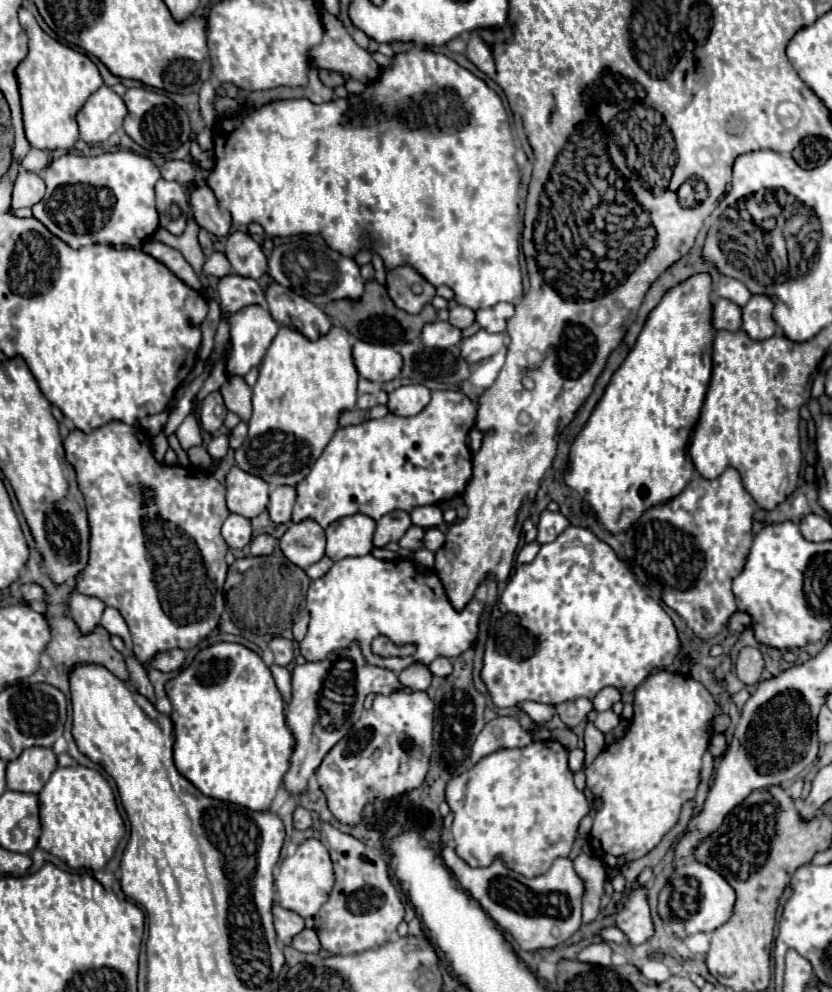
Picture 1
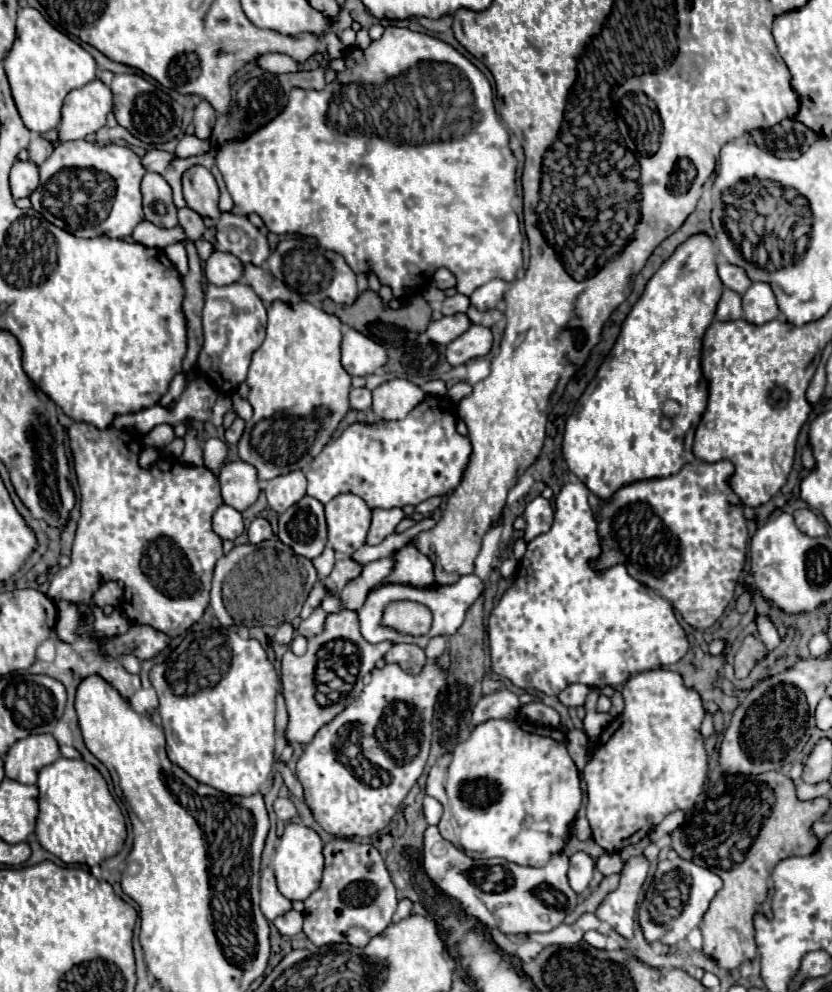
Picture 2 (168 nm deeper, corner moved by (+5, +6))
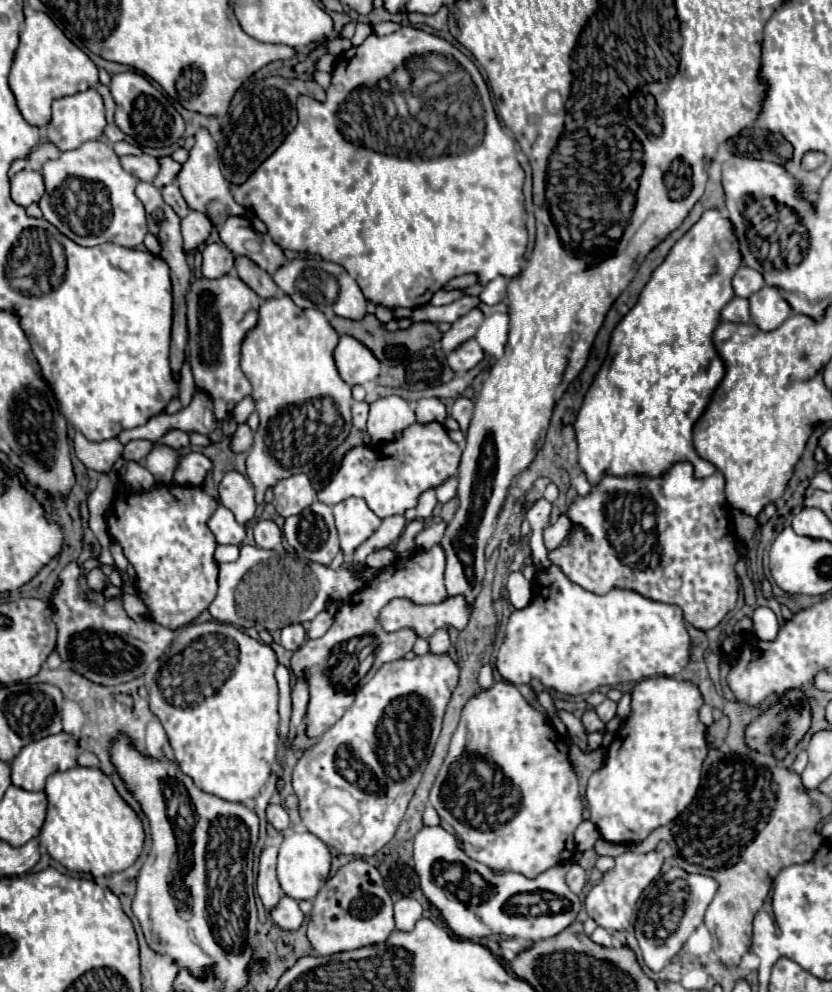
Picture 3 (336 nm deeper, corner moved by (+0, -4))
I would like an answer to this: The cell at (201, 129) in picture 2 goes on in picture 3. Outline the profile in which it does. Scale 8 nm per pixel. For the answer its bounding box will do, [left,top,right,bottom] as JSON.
[177,128,247,226]

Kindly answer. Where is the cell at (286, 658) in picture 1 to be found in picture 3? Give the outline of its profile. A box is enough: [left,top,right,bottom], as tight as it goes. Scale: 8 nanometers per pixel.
[281,624,307,652]

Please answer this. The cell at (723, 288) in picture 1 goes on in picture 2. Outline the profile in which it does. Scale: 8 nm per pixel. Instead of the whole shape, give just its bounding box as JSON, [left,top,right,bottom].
[718,262,750,294]

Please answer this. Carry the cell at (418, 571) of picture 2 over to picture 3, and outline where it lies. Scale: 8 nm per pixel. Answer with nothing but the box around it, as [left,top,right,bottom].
[291,544,447,738]

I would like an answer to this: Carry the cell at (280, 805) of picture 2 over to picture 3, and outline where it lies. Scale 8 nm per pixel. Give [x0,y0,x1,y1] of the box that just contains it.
[267,804,289,830]

